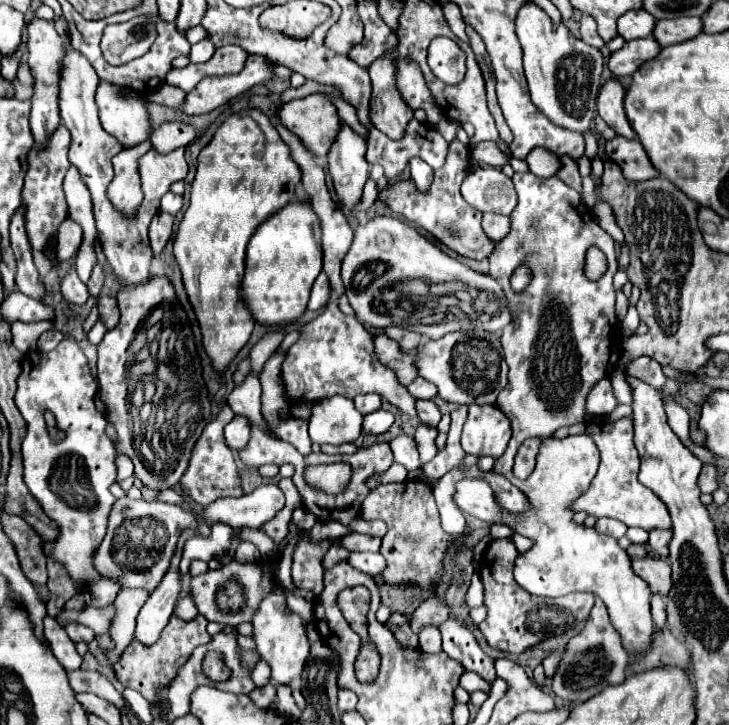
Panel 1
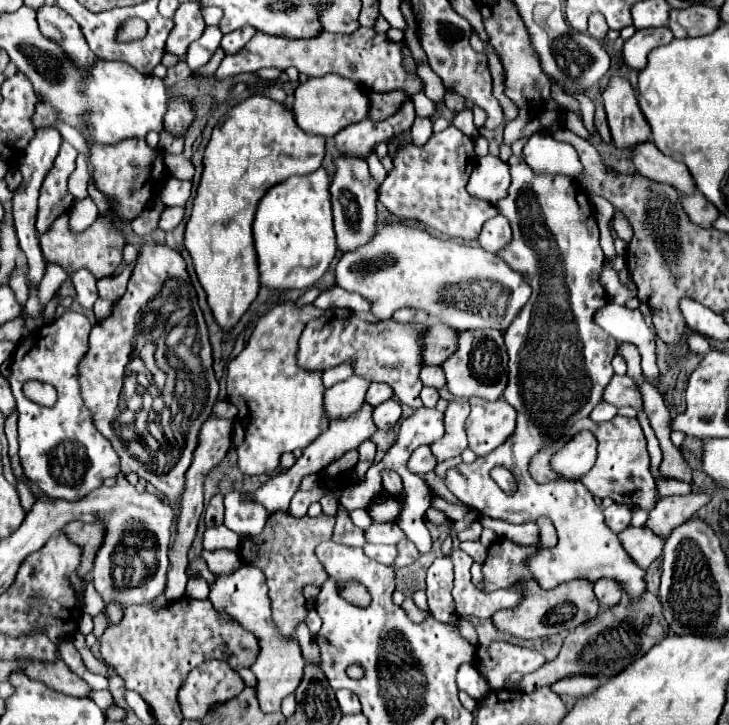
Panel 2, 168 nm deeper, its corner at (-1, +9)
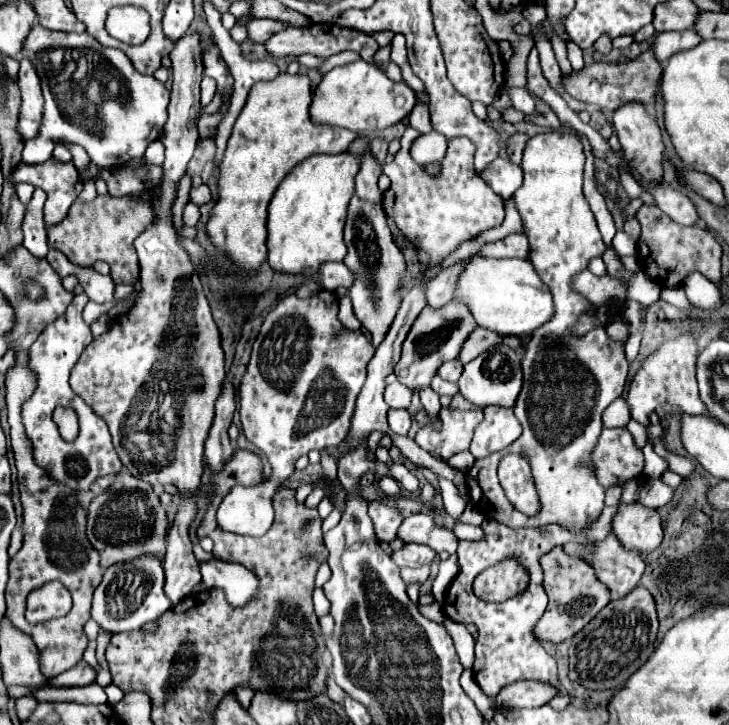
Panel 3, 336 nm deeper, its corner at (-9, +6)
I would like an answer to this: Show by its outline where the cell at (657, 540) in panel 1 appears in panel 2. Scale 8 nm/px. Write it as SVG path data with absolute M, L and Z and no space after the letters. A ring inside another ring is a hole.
M690 492L686 496L664 498L650 512L646 526L660 536L668 536L676 526L690 520L694 512L698 512L708 502L710 502L710 494L706 492Z

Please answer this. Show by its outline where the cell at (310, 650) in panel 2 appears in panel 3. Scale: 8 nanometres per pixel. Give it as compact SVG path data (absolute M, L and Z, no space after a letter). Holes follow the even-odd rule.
M331 676L327 679L327 694L332 701L341 706L343 705L346 693L339 686L337 686Z

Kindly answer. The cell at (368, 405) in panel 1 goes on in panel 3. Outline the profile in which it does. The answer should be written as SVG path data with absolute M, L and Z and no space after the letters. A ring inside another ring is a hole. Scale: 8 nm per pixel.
M392 383L392 385L386 385L386 391L384 391L384 401L388 403L388 407L408 407L410 405L410 399L412 399L412 391L406 389L402 383Z

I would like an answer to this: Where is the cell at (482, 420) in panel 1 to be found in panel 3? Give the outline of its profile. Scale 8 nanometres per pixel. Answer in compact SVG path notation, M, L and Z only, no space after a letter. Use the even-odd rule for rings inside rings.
M490 405L484 409L484 421L476 427L470 451L476 459L488 457L506 449L522 435L522 425L514 417L512 409Z

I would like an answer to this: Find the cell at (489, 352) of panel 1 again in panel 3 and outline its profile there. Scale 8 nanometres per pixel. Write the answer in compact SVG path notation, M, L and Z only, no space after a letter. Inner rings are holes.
M506 343L494 345L492 349L488 349L488 353L478 355L474 361L464 365L458 387L462 397L474 403L476 407L488 407L488 405L514 407L514 401L522 387L522 369L520 369L520 359L516 351Z

